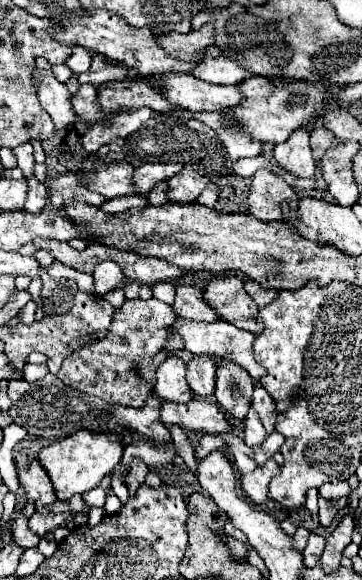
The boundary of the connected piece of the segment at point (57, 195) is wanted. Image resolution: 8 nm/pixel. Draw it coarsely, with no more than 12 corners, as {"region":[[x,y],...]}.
{"region":[[74,175],[48,183],[50,205],[58,211],[64,201],[84,201],[100,207],[104,197],[76,185]]}

